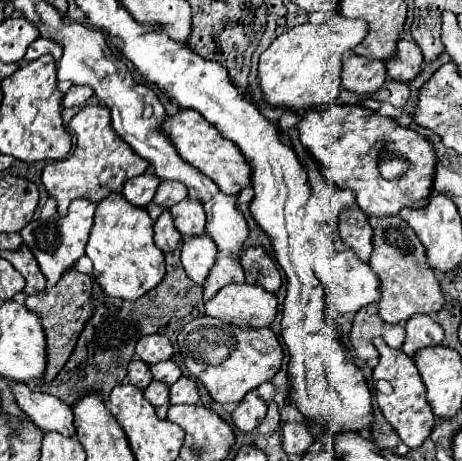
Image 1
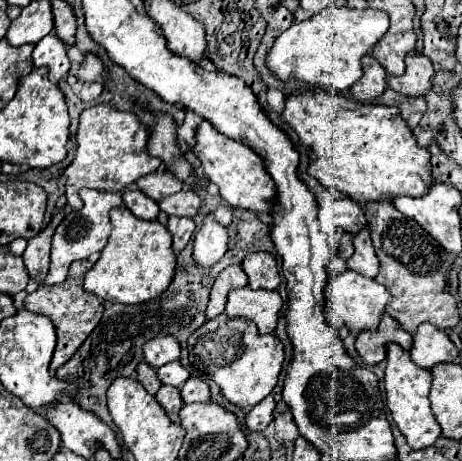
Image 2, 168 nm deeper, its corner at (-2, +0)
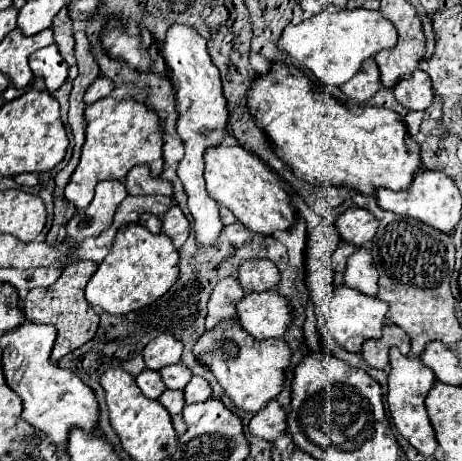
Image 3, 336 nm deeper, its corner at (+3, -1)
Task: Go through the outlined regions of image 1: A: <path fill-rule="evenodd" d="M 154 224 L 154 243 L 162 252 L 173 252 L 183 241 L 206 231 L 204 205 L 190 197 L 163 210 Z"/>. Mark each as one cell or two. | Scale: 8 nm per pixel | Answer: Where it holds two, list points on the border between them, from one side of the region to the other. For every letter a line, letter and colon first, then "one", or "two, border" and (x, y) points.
A: two, border (169, 209), (174, 225), (183, 238)

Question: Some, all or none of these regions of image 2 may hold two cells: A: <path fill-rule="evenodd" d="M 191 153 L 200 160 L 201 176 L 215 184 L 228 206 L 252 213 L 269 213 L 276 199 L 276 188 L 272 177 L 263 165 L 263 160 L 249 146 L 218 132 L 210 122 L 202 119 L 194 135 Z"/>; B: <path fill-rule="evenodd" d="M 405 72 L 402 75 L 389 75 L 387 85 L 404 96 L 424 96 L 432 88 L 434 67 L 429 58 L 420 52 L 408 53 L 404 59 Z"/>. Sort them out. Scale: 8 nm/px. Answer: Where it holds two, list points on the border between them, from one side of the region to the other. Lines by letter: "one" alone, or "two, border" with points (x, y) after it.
A: one
B: one

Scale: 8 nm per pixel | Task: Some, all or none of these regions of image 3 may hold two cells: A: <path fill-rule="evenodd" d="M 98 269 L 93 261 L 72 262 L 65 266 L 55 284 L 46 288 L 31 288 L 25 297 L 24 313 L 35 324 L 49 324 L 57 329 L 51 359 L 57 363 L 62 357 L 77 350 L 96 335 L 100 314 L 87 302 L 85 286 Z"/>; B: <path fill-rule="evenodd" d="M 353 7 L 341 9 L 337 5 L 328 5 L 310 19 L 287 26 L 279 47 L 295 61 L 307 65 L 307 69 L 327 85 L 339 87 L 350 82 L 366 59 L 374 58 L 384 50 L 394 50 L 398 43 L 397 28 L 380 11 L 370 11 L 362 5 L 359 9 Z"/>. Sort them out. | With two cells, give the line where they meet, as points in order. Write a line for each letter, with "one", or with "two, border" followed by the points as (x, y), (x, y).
A: one
B: one

